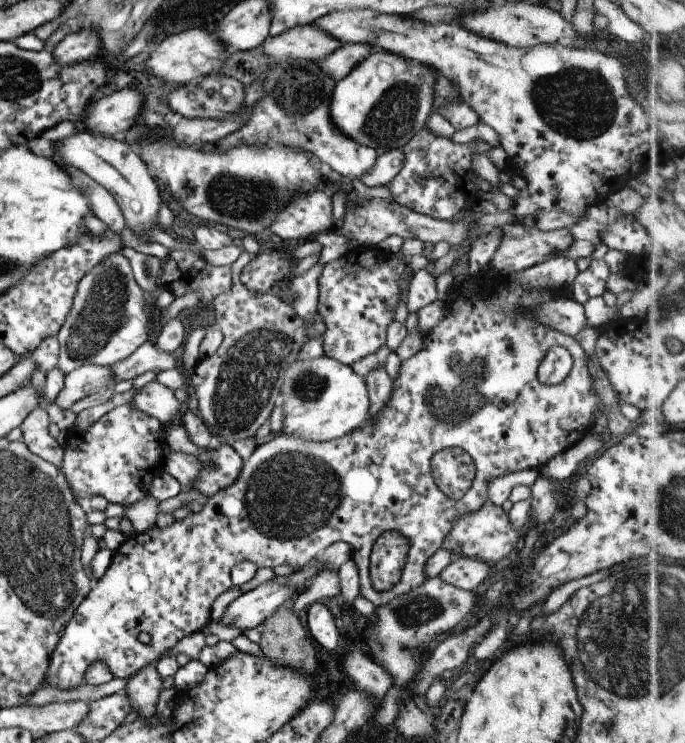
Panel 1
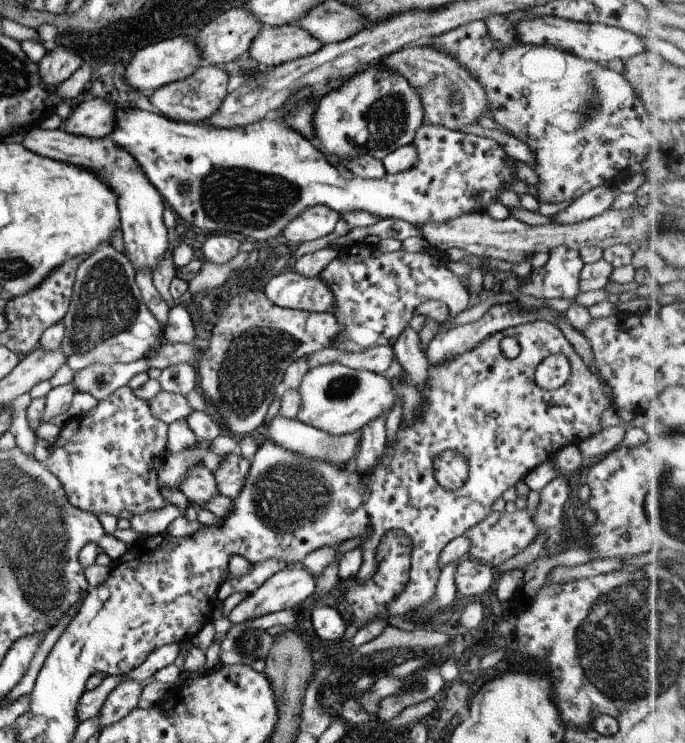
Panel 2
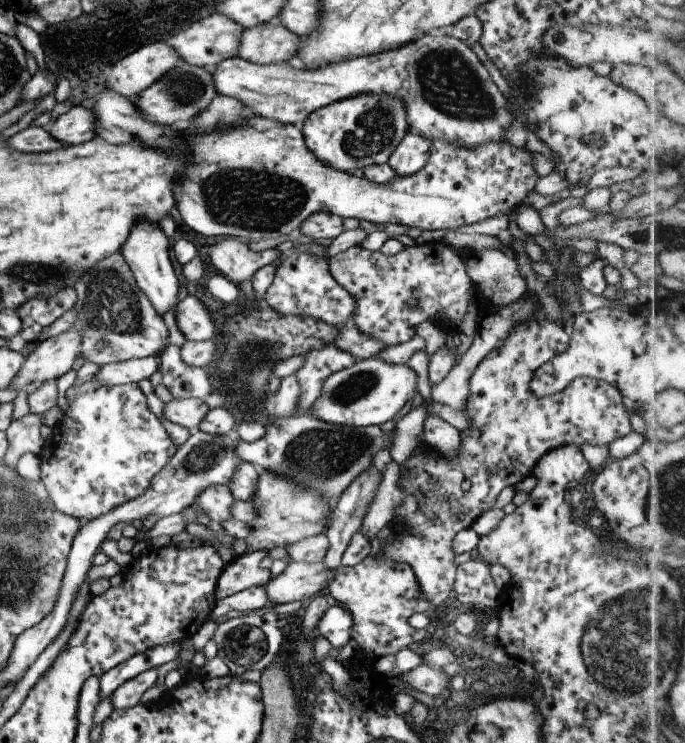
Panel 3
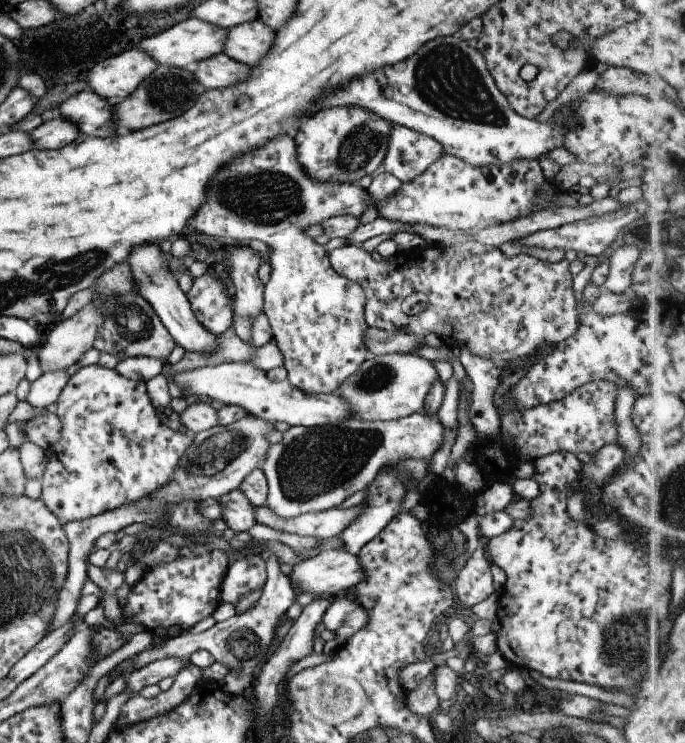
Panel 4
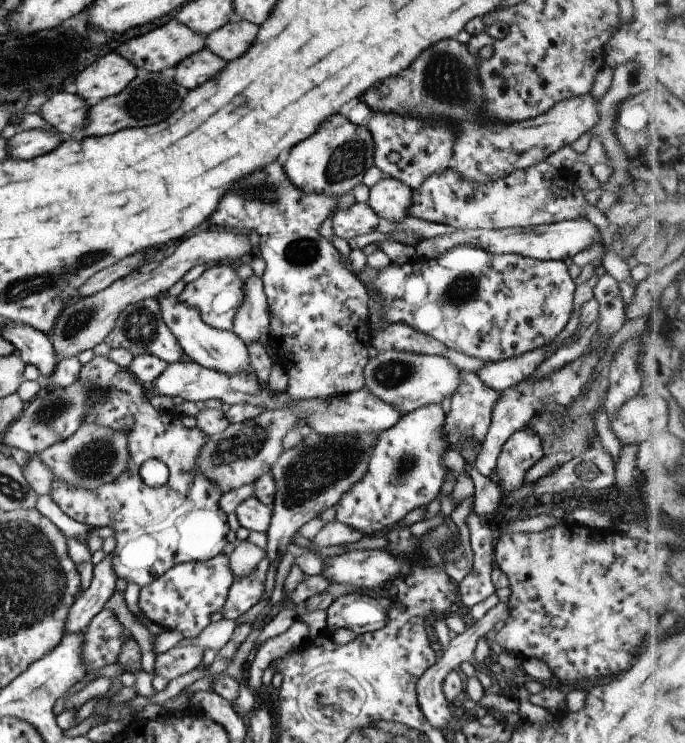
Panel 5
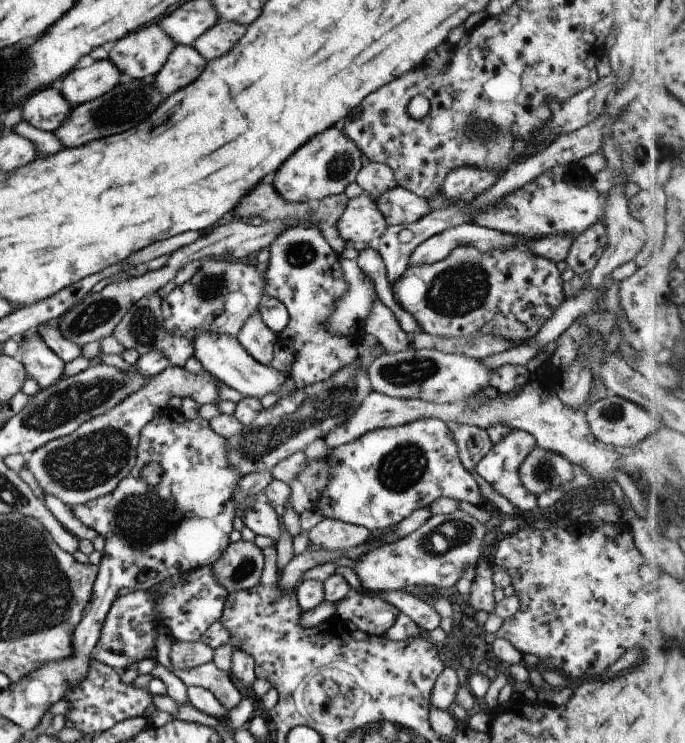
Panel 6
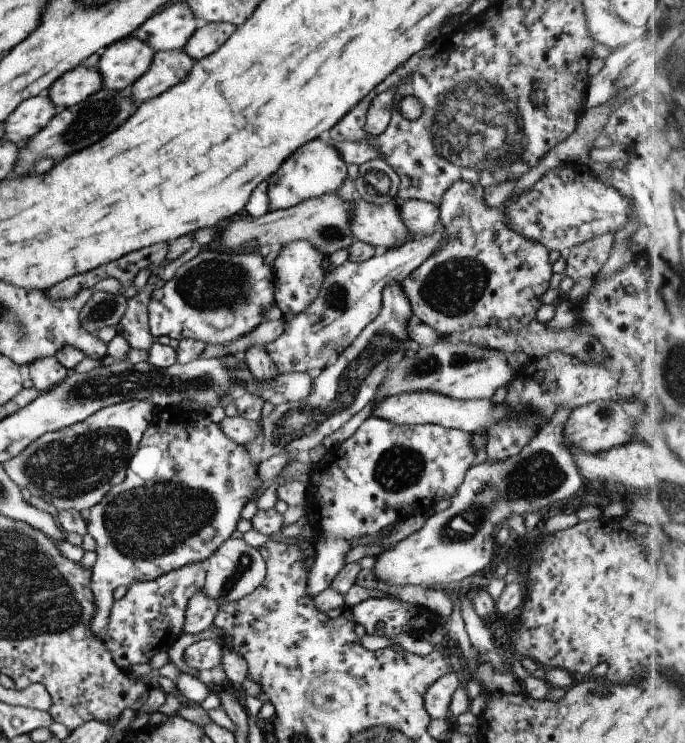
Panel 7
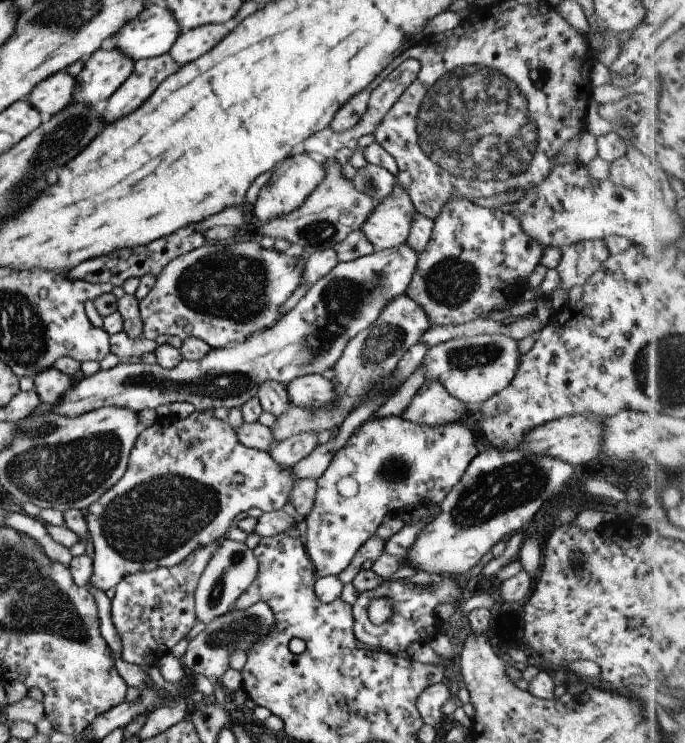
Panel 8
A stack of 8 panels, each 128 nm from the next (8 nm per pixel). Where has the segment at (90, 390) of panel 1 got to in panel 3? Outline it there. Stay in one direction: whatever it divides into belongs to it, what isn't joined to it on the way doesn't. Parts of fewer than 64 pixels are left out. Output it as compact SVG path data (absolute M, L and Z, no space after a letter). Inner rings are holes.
M148 356L100 366L100 370L96 372L96 376L92 378L92 381L100 382L104 386L136 384L140 380L144 380L144 378L149 379L156 370L158 370L156 357Z

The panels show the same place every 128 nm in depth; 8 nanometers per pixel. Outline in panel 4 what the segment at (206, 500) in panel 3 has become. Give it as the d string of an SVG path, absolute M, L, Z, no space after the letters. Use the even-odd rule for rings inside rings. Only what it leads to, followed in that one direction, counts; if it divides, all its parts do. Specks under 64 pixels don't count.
M232 490L224 494L222 498L218 498L217 501L222 506L222 520L234 532L250 530L257 523L254 507L240 490Z

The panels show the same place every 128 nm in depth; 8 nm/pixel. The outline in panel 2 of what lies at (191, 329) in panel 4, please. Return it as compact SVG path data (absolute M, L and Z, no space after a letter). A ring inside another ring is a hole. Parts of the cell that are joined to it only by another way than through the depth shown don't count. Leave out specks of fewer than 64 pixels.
M39 126L24 134L22 146L43 157L62 162L72 162L76 166L94 170L98 178L102 179L114 191L118 199L120 210L120 226L124 240L124 254L132 263L135 270L156 270L168 250L169 230L164 225L162 212L164 200L156 187L148 180L141 166L134 162L132 154L120 144L114 144L110 137L86 138L74 136L62 128L44 130Z

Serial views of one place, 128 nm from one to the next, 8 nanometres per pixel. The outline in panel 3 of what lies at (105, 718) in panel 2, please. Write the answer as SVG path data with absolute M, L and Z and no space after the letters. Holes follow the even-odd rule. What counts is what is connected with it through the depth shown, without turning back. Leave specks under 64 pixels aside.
M151 668L121 684L110 697L113 710L132 708L140 703L142 694L155 685L156 676L157 668Z

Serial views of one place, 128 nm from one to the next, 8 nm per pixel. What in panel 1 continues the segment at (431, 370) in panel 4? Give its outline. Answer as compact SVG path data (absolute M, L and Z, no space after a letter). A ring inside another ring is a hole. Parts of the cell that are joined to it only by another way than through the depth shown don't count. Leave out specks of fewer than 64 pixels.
M326 355L314 360L297 359L284 372L280 399L282 399L284 409L281 432L298 440L314 442L336 440L336 438L342 438L342 436L354 432L358 426L364 424L366 418L369 418L370 401L365 377L354 373L351 366L342 364Z

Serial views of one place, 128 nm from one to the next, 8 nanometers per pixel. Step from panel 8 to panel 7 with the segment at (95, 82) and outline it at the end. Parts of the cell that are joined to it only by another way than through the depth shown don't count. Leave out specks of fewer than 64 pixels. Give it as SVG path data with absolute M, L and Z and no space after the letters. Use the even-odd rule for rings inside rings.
M133 35L107 46L97 63L103 89L128 90L148 71L155 52Z

